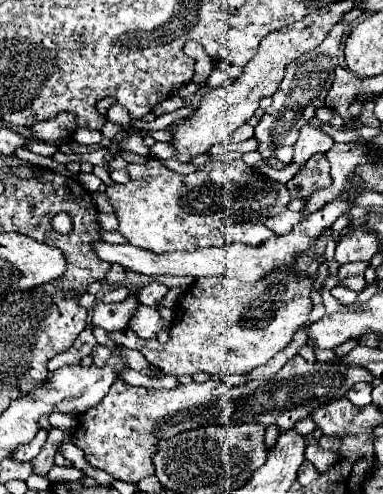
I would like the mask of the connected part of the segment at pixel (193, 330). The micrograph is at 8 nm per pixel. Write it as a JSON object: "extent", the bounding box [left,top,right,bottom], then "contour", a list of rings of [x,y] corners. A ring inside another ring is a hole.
{"extent":[112,242,328,376],"contour":[[[316,242],[308,252],[298,252],[294,264],[284,270],[272,270],[258,282],[238,282],[232,278],[202,278],[184,288],[174,308],[174,322],[170,340],[156,344],[136,336],[126,328],[112,332],[112,340],[118,344],[142,352],[148,362],[164,374],[196,374],[208,372],[216,376],[244,374],[256,366],[266,364],[276,352],[280,352],[292,340],[294,332],[310,318],[312,290],[322,290],[328,280],[328,260],[318,262],[316,278],[310,278],[308,268],[316,260]]]}

